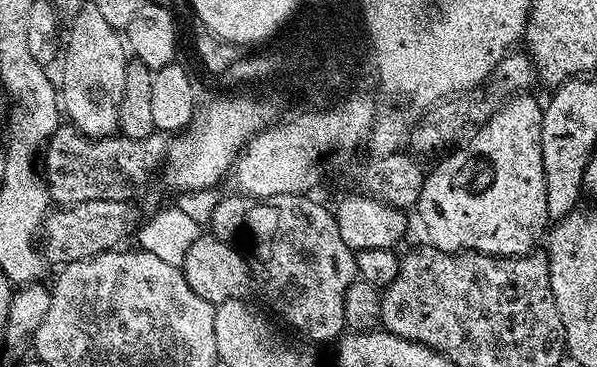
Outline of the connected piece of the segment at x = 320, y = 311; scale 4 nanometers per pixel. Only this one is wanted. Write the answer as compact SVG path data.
M233 193L222 199L214 207L210 215L209 230L220 241L233 244L243 239L250 246L249 254L259 259L253 264L253 278L257 290L262 290L270 307L290 327L295 327L302 335L315 339L318 343L337 340L347 330L344 321L344 293L348 293L348 285L359 278L358 261L355 252L344 245L344 237L340 237L340 229L334 220L334 211L324 204L310 199L309 194L273 195L267 199L252 199L249 195Z

